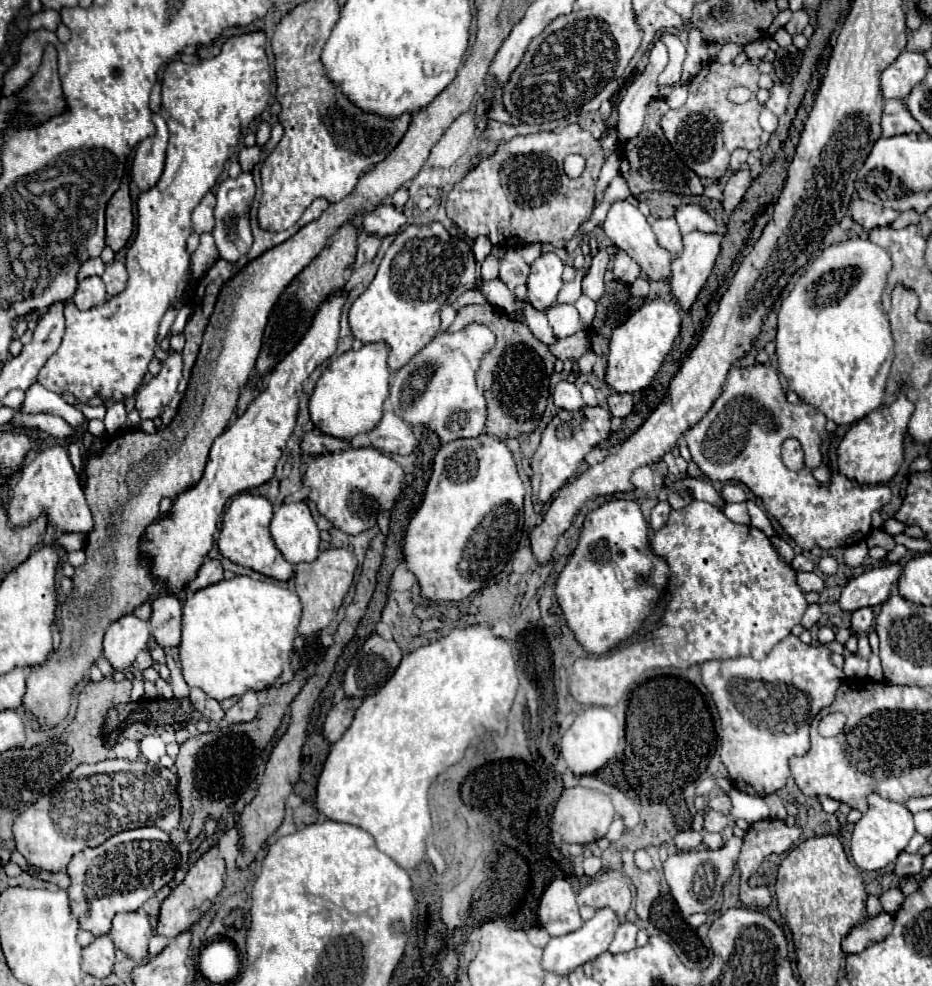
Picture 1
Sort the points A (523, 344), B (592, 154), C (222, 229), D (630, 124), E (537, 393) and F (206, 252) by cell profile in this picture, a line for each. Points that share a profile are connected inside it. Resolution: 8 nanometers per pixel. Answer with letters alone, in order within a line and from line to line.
A E
B
C
D
F

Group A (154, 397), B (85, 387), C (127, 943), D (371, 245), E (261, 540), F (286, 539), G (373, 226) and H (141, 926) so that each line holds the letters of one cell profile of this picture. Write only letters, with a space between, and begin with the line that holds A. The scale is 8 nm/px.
A
B
C H
D
E
F
G

